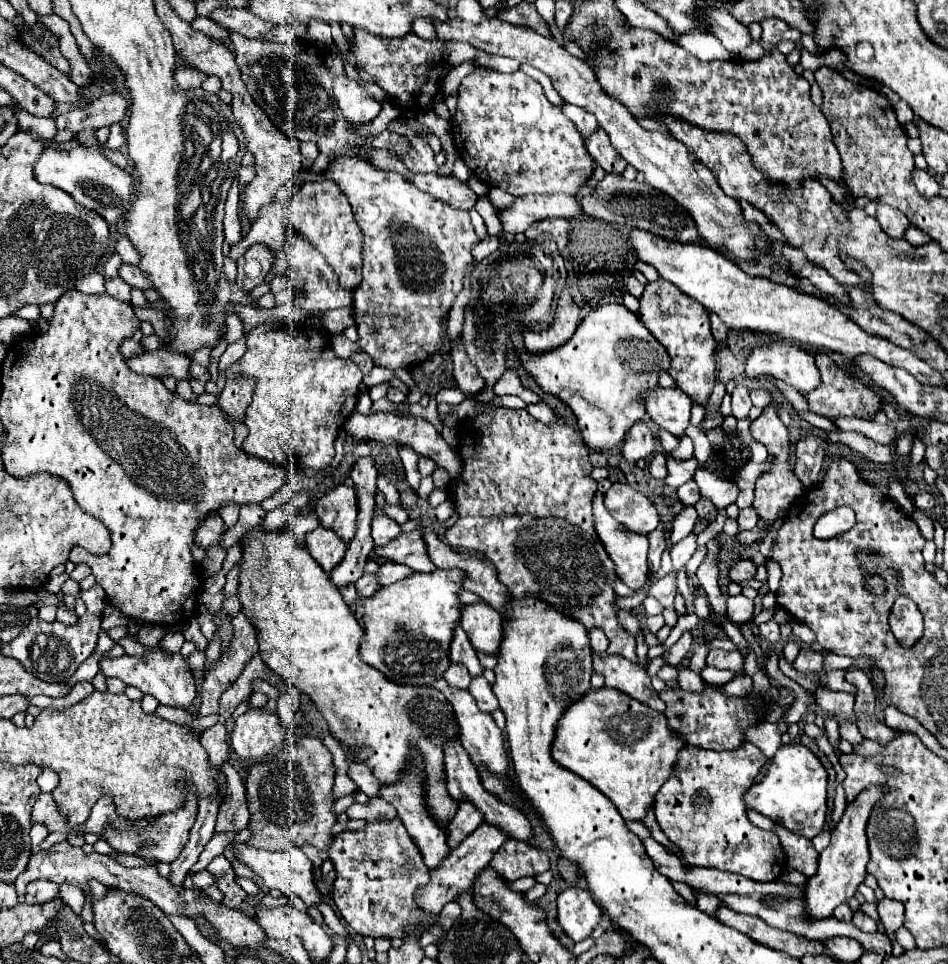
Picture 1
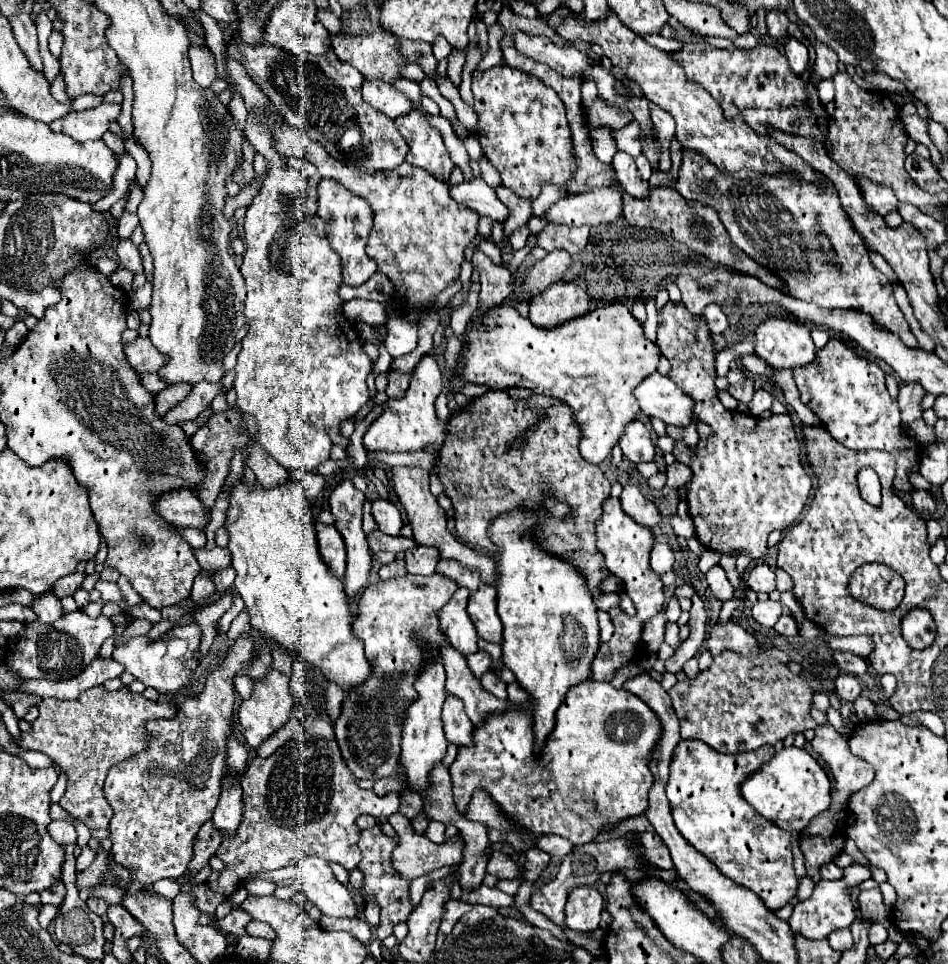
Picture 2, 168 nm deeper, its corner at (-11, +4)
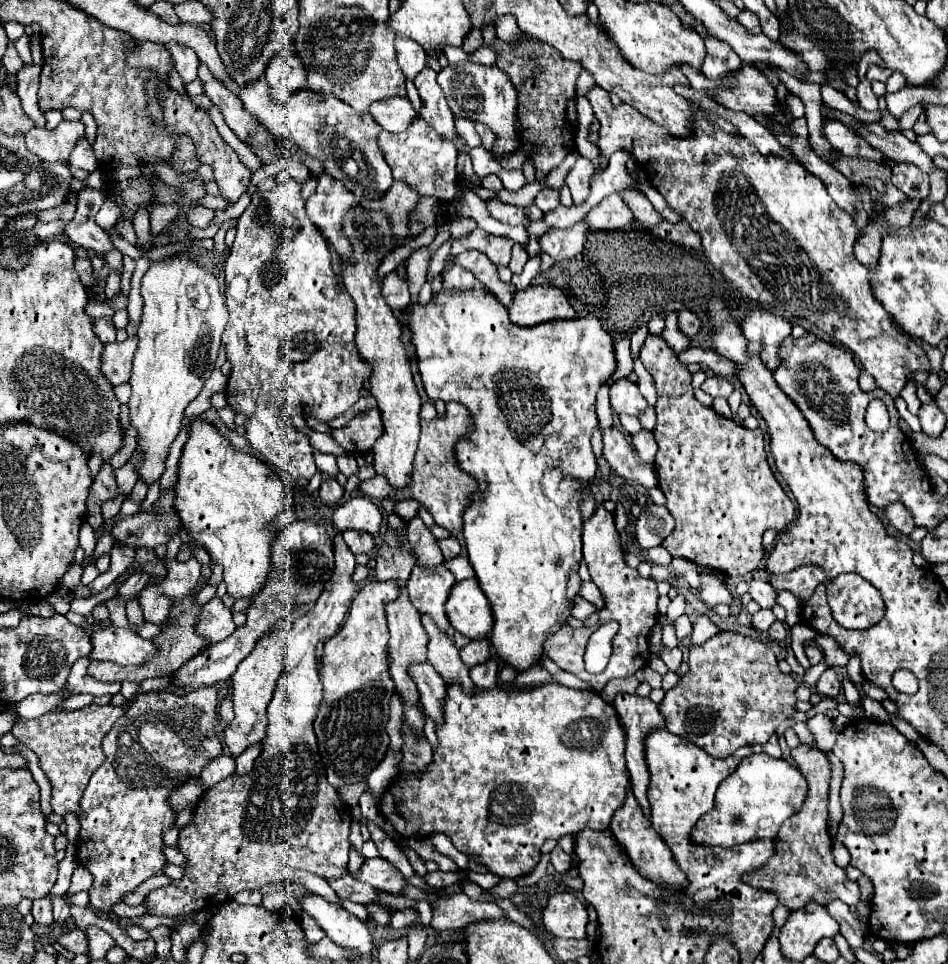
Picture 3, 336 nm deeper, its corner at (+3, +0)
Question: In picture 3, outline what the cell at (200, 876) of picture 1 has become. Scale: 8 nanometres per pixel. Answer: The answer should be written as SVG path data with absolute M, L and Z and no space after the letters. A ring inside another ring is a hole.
M166 846L164 854L166 854L166 858L168 858L168 862L170 862L170 864L176 864L176 866L186 868L188 858L186 858L186 856L184 856L184 854L182 854L178 848L170 848L170 846Z

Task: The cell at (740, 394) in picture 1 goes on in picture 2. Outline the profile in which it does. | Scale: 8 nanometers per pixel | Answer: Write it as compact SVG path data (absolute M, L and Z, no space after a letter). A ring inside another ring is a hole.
M748 376L748 378L746 378L744 382L740 382L740 384L730 384L730 386L728 386L728 394L730 394L730 396L734 396L738 402L748 404L748 402L752 400L752 396L754 396L752 382L754 382L754 378L752 378L752 376Z

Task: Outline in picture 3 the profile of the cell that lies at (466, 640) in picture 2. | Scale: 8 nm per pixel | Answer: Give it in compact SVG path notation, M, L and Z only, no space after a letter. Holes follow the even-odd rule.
M414 566L410 578L408 578L408 596L414 608L420 614L428 614L436 626L440 626L442 632L448 634L450 622L446 616L446 602L450 596L450 590L454 586L452 574L444 566L436 566L436 570L422 570L420 566Z

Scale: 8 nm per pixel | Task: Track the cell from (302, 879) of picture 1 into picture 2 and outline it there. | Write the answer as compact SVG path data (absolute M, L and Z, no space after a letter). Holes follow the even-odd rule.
M305 856L297 864L297 889L326 916L336 918L360 918L358 906L344 884L336 880L326 860Z

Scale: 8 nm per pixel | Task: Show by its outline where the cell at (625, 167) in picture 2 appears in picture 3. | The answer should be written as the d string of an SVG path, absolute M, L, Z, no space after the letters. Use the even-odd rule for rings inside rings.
M626 188L620 192L622 200L626 202L626 206L632 210L634 218L644 222L646 226L654 226L662 220L662 216L654 210L654 206L650 204L650 200L640 192L640 190L634 190L634 188Z

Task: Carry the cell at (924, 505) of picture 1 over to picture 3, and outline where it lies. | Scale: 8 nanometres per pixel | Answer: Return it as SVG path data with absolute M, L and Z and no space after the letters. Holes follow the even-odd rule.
M892 502L892 504L886 506L884 512L886 512L890 524L892 524L896 530L900 530L900 532L904 532L904 534L910 534L910 532L916 528L916 526L914 526L914 518L912 518L910 510L904 508L904 504Z

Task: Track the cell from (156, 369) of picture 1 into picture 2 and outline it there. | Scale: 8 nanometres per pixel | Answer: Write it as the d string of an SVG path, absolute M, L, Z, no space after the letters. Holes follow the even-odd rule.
M138 336L134 342L124 344L124 354L126 354L128 364L130 364L138 374L158 372L158 368L162 368L164 362L166 362L166 358L154 348L154 344L150 342L148 336L146 336L146 338Z

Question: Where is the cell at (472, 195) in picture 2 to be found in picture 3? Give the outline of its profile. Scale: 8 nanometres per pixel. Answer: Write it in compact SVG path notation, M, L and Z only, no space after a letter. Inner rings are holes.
M488 200L486 202L486 208L490 212L492 218L500 220L502 224L510 224L510 226L516 226L516 224L522 224L522 226L528 226L528 220L524 216L524 210L518 208L518 206L512 206L512 204L502 204L500 200Z

